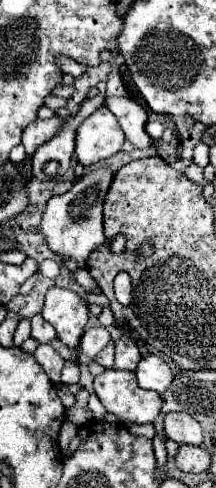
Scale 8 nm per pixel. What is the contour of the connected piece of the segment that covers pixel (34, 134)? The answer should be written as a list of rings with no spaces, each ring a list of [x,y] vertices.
[[[51,117],[51,119],[45,119],[45,121],[35,119],[33,123],[29,123],[27,129],[23,131],[23,137],[21,137],[21,145],[25,147],[27,155],[33,155],[35,149],[41,143],[49,141],[51,137],[55,137],[61,125],[63,125],[63,119],[59,119],[59,117]]]

